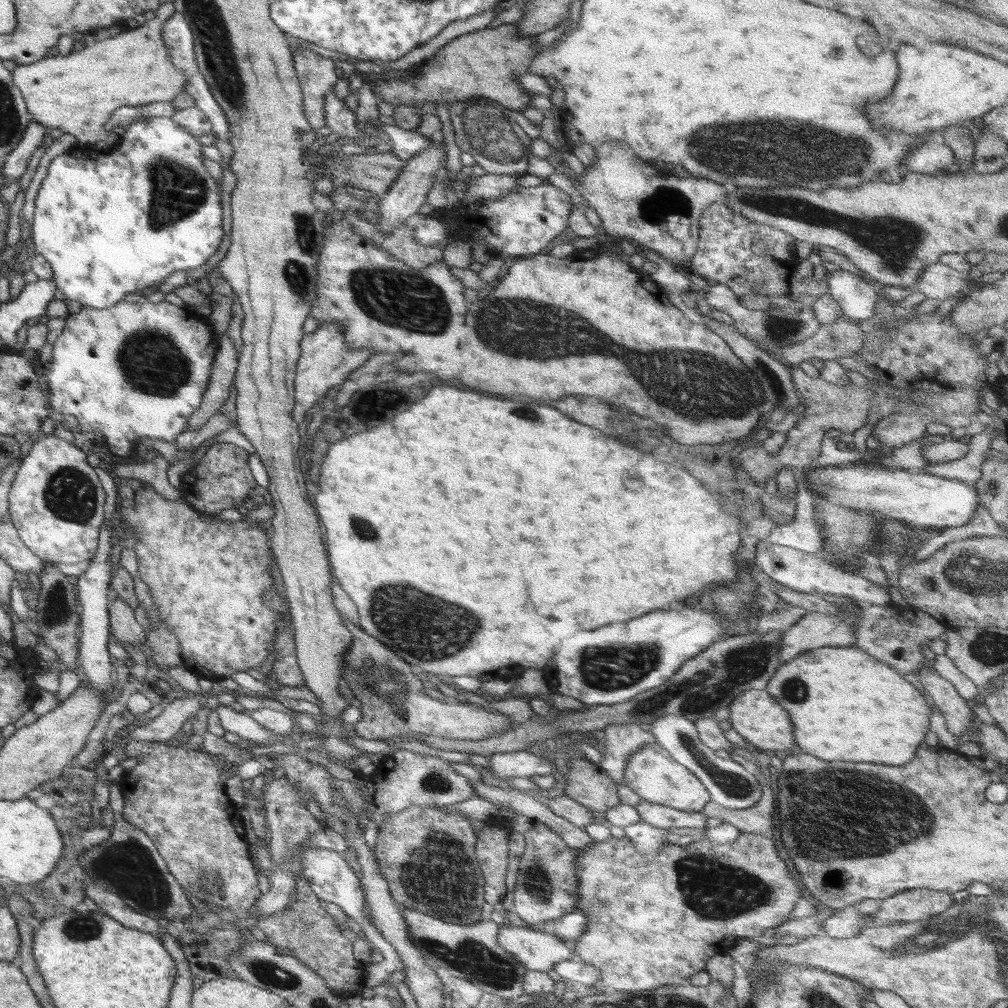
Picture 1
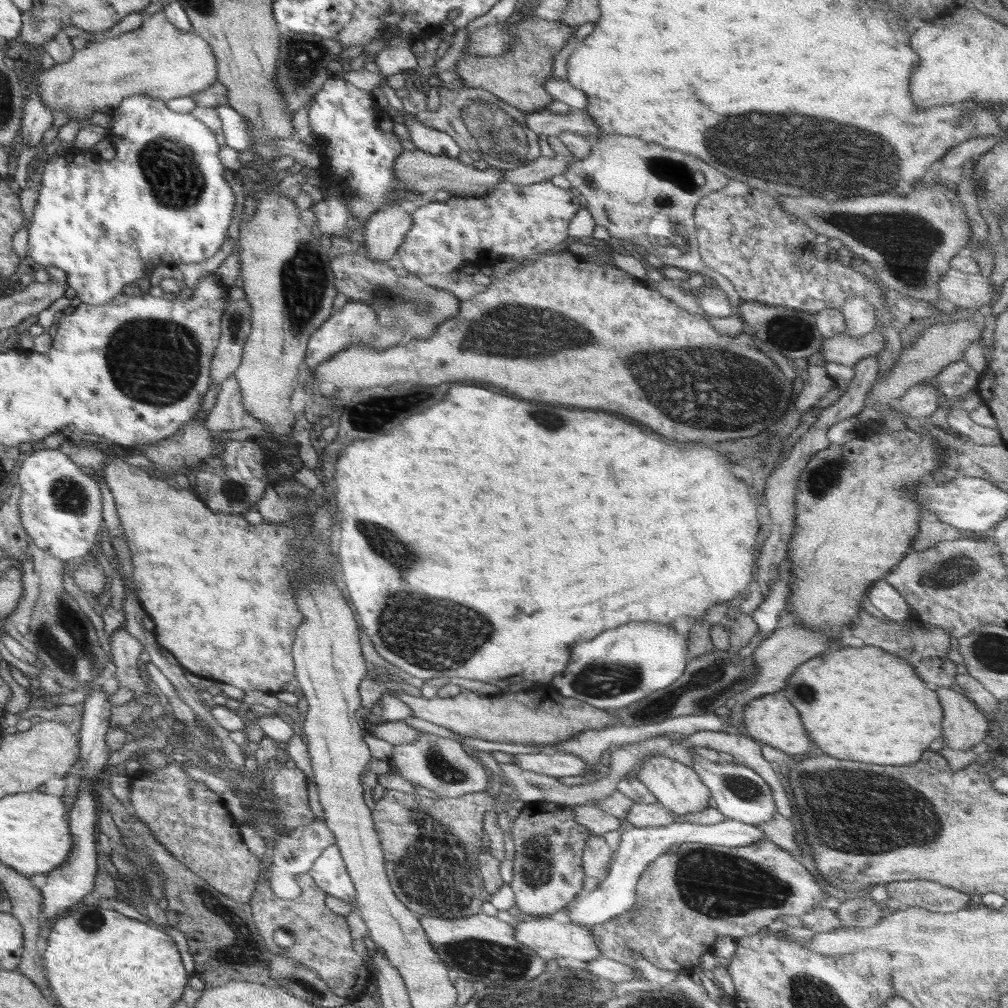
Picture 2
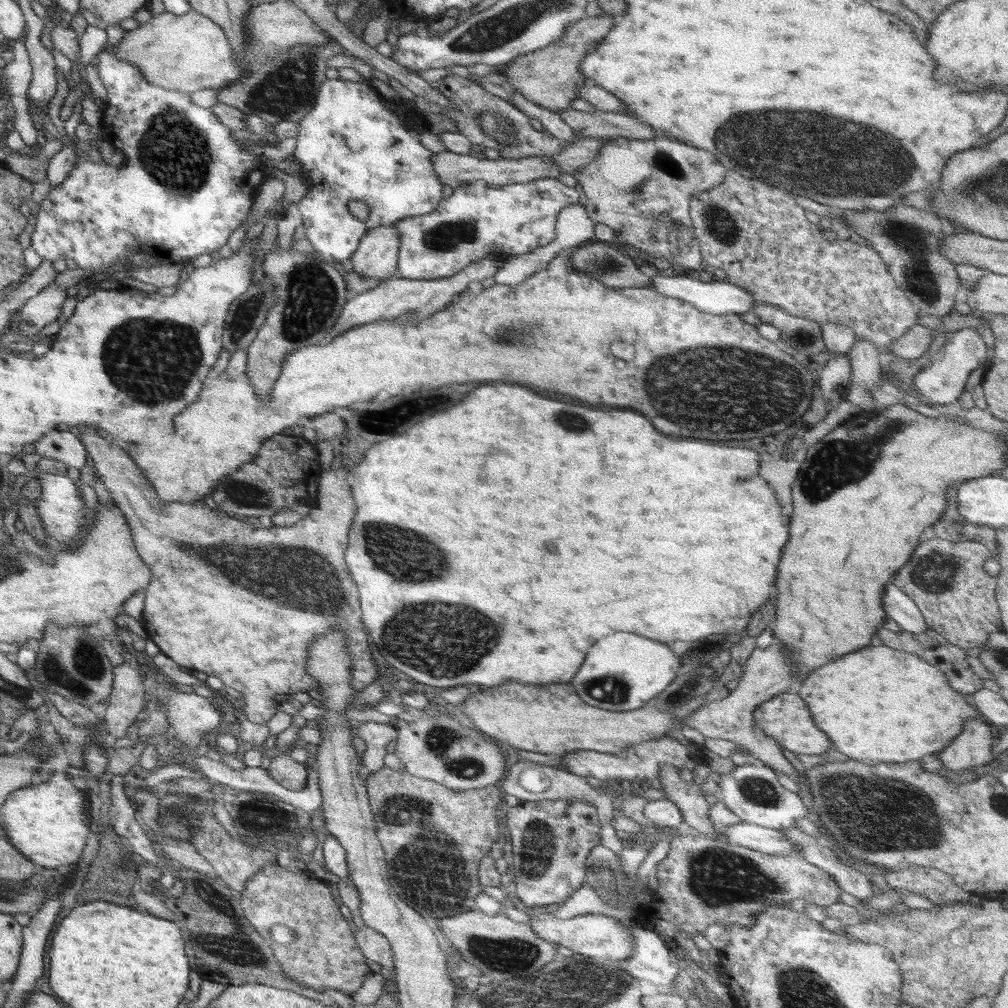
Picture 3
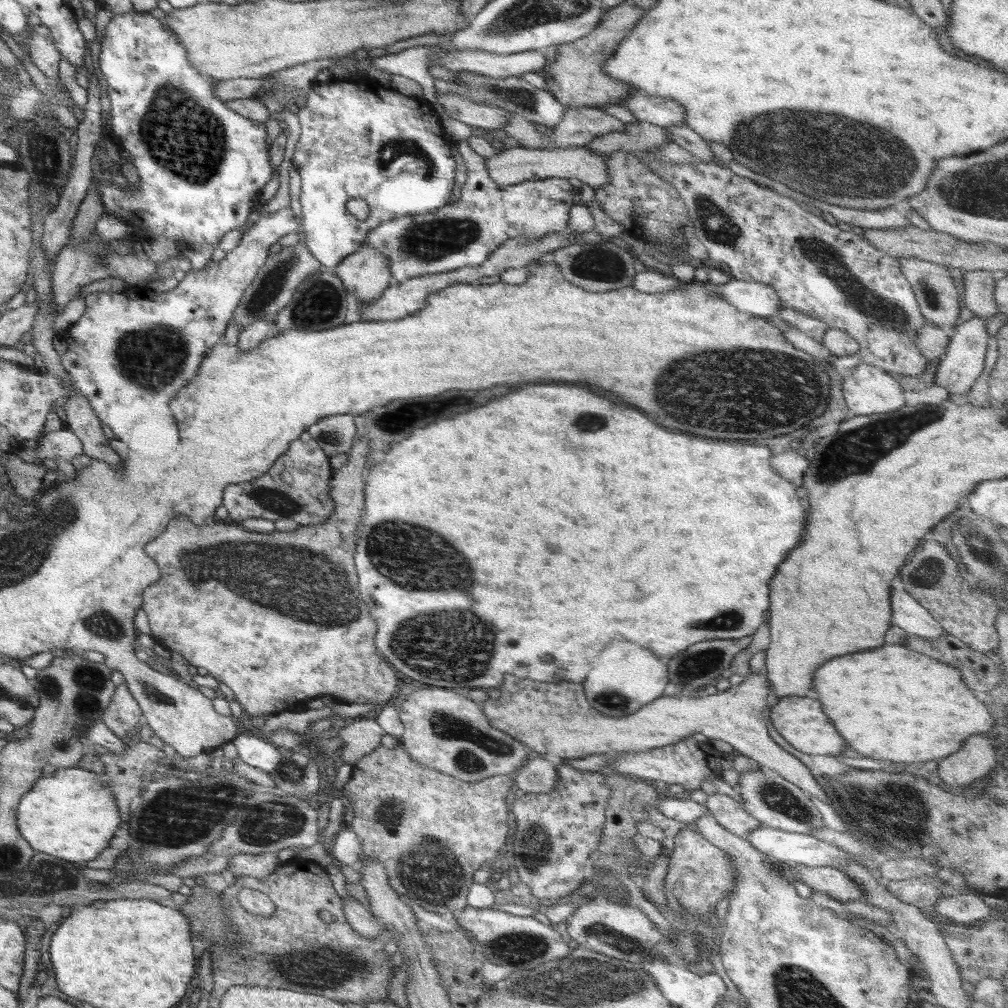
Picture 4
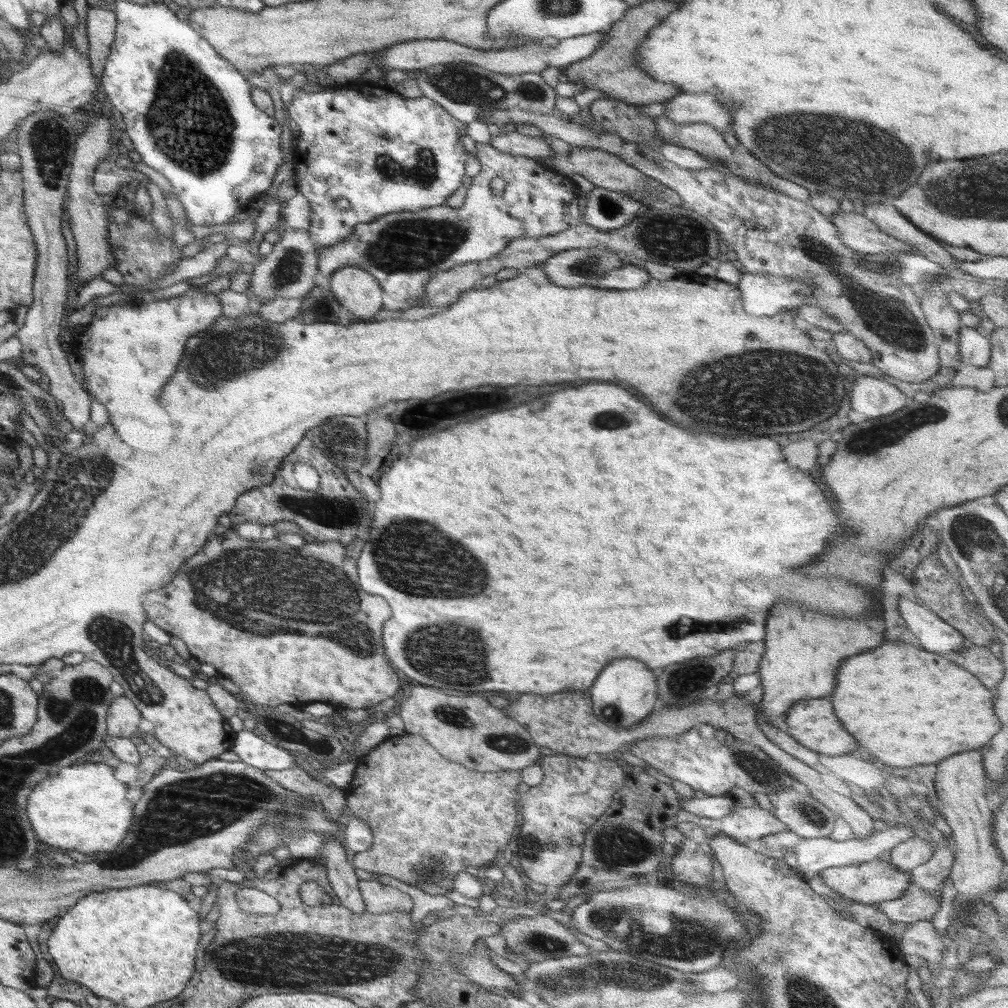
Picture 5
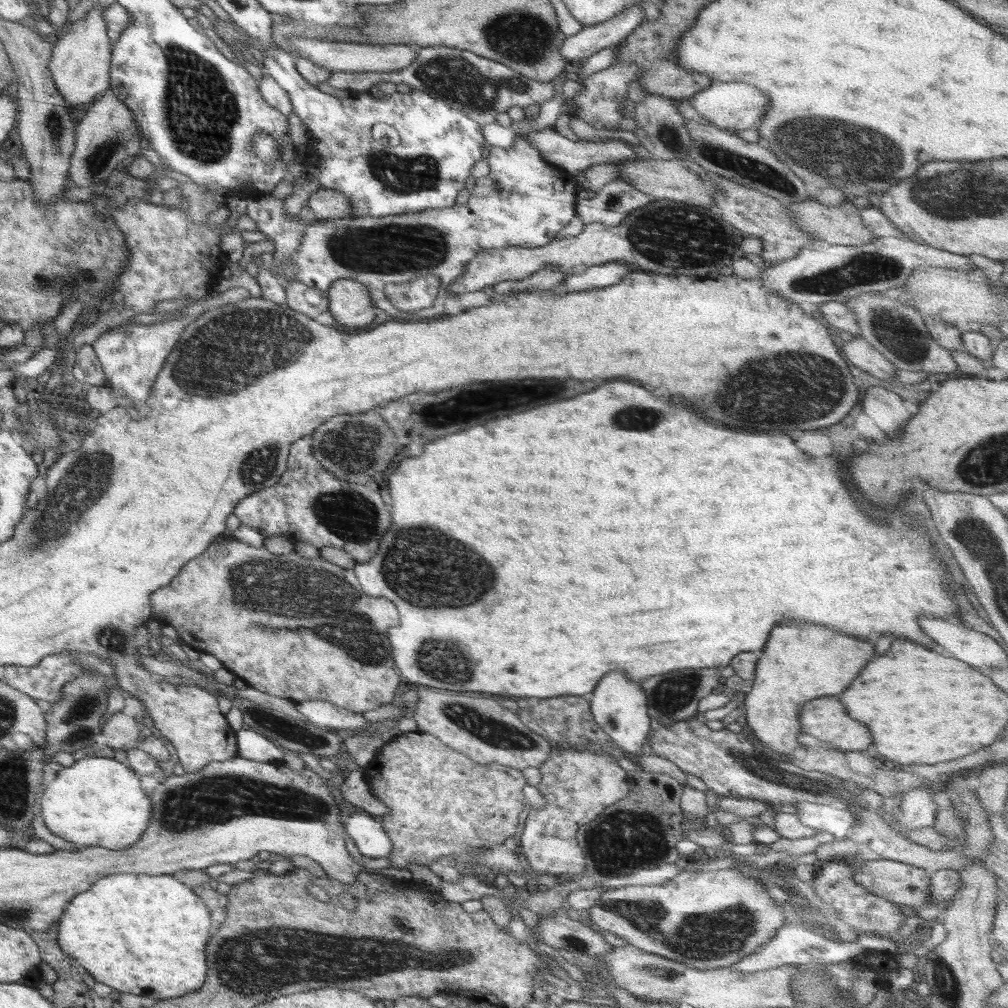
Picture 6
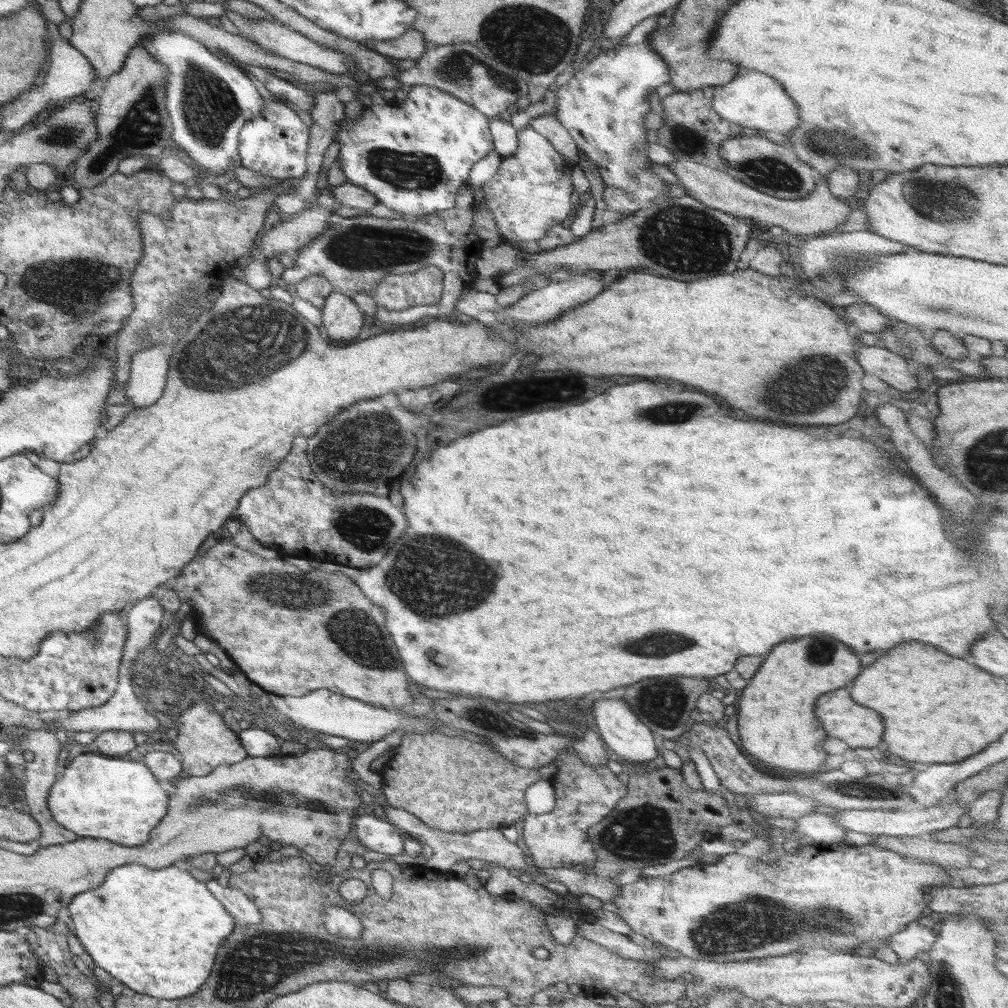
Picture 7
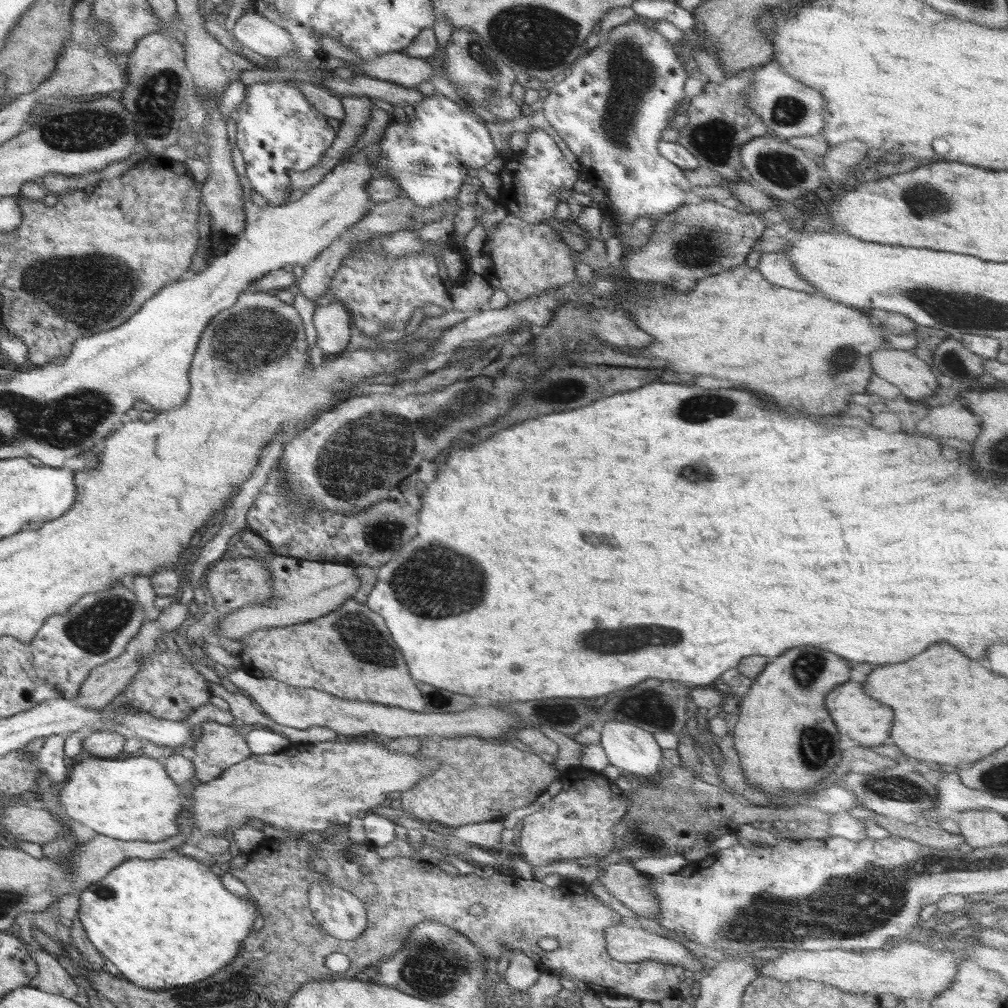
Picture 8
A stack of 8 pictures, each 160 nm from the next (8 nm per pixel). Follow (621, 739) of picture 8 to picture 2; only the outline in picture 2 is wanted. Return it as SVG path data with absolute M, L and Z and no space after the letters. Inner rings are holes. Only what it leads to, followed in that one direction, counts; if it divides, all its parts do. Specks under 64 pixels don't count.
M656 622L624 624L620 628L612 628L598 634L596 640L576 642L570 648L570 662L564 668L564 674L553 676L548 684L566 698L580 699L594 708L602 710L624 708L660 688L670 686L682 676L689 661L688 641L691 638L693 638L692 635L682 637L672 626L664 626Z

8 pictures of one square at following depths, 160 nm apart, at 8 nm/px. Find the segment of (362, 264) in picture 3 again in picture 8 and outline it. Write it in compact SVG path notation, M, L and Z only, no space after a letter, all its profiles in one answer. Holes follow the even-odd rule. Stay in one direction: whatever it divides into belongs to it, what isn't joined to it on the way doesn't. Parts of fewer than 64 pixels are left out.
M326 300L315 309L313 323L317 332L316 346L326 357L344 352L350 342L352 322L347 308L336 300Z

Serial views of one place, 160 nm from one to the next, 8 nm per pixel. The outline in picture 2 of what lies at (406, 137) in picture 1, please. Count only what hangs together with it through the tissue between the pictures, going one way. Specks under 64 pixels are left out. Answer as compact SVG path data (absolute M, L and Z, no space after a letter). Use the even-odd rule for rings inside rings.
M408 117L404 120L410 142L415 148L428 154L457 158L461 148L458 143L445 132L436 130Z

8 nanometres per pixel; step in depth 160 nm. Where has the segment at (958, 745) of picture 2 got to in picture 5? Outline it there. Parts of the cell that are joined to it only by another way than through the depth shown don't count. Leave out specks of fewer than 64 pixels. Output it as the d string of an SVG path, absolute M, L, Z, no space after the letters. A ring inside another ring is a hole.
M980 749L950 756L942 762L937 762L936 766L935 790L940 803L939 812L952 828L954 839L954 861L949 877L954 882L957 896L950 920L954 919L957 925L957 938L952 943L959 945L962 940L961 931L974 930L974 924L970 925L965 918L974 914L976 907L982 904L982 894L998 890L1005 863L1002 861L1001 852L993 844L994 811L986 803L985 794L989 791L989 785Z

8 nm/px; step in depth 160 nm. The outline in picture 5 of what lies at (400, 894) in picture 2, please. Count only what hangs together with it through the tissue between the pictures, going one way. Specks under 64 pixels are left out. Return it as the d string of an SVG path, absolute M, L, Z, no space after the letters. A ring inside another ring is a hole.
M390 736L368 754L357 758L353 778L344 788L348 816L366 822L373 836L371 847L364 852L352 854L350 862L355 868L388 875L426 894L446 895L453 890L451 880L456 875L465 872L467 866L485 868L493 864L499 850L503 850L510 842L518 824L517 801L520 794L516 788L520 782L520 770L471 772L438 754L421 736Z

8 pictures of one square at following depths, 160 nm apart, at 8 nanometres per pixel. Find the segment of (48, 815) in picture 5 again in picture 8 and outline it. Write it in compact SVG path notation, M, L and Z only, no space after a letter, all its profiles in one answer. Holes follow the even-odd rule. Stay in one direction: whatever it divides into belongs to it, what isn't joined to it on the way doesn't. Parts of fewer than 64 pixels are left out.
M90 756L70 767L68 778L58 797L66 807L66 815L76 823L80 822L92 828L97 834L125 841L160 843L169 836L176 835L179 831L177 816L185 809L182 808L182 796L176 788L176 783L168 776L164 765L150 756L123 756L110 759Z

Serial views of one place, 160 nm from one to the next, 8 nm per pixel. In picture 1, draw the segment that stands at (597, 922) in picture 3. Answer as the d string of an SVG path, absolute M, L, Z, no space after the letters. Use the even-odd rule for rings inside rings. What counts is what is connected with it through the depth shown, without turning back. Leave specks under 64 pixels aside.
M500 925L500 932L498 934L498 945L500 945L506 952L511 952L518 962L523 964L524 968L530 970L538 970L548 972L553 964L574 958L574 952L566 947L564 941L558 939L556 935L547 933L543 929L538 928L531 930L530 928L519 928L518 926Z

